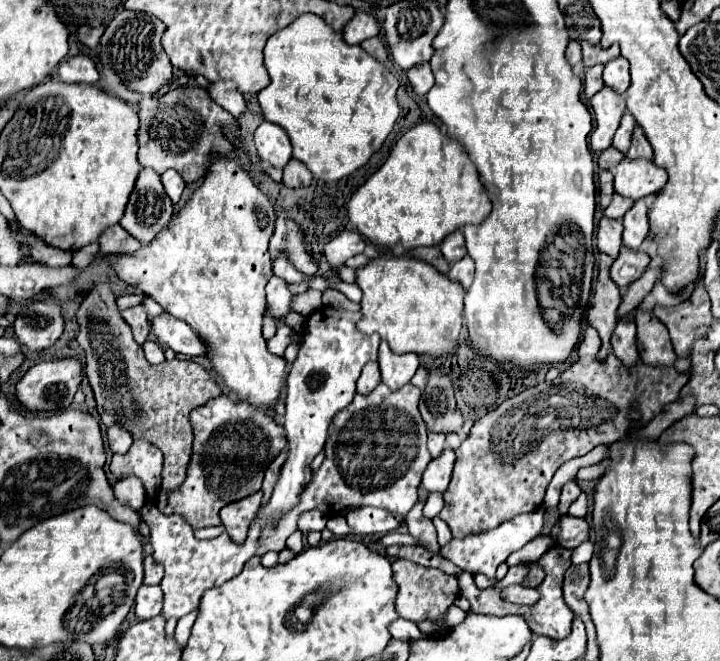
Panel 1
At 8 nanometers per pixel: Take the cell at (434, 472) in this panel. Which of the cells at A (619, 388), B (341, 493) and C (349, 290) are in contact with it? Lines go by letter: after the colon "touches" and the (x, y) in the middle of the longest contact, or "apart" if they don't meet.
A: touches (452, 472)
B: touches (424, 470)
C: apart

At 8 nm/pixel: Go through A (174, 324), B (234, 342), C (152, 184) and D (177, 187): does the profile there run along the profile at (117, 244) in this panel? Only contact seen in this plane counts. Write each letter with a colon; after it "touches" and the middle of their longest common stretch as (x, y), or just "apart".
A: apart
B: touches (127, 253)
C: touches (130, 233)
D: apart

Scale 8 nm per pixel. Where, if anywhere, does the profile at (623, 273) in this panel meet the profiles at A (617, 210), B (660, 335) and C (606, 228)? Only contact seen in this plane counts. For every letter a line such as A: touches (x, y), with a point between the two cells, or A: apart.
A: apart
B: apart
C: touches (618, 252)

